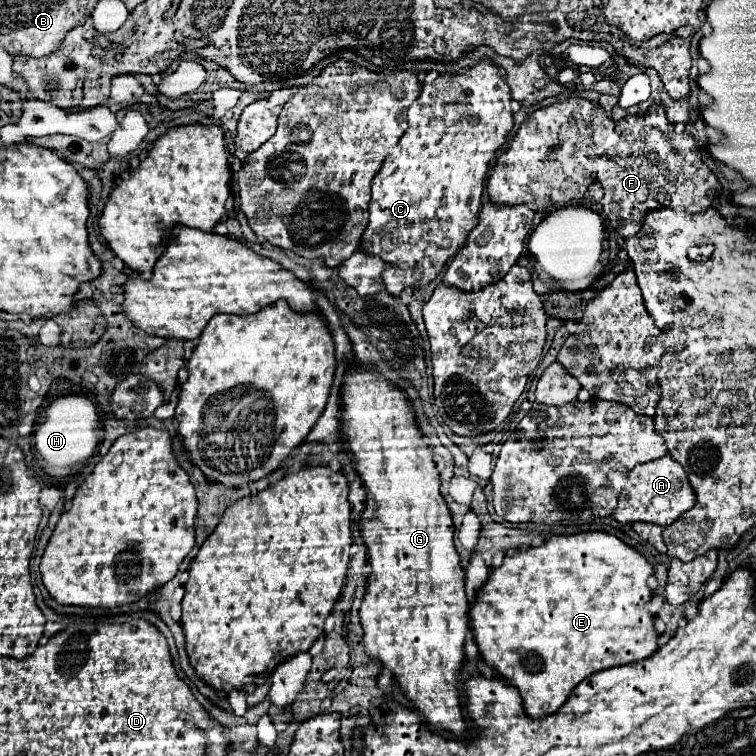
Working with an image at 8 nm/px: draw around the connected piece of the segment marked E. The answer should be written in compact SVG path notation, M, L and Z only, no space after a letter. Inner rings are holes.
M580 532L580 534L570 534L570 536L552 536L550 540L546 540L538 548L528 548L526 552L516 552L514 556L506 556L500 568L492 568L488 582L478 590L476 602L470 610L472 630L474 630L474 636L476 636L480 656L488 662L490 668L496 670L496 674L506 684L512 684L512 686L518 688L518 692L522 696L524 712L530 718L550 716L568 700L570 692L590 674L606 670L606 668L614 668L614 666L644 660L658 650L660 634L654 630L654 614L648 612L648 608L646 608L646 604L652 600L652 588L648 584L648 580L652 576L654 576L652 564L642 554L638 554L634 548L626 546L622 540L618 540L614 534L608 534L608 532Z

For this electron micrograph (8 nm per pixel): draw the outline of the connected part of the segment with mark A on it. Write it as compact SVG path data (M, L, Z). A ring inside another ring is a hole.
M662 456L658 460L638 464L630 474L628 482L620 494L618 508L614 510L614 520L622 524L634 524L634 522L652 522L658 526L672 524L682 512L690 510L696 504L696 494L682 470L682 466L672 460L672 456Z

